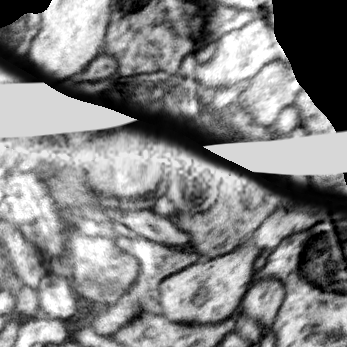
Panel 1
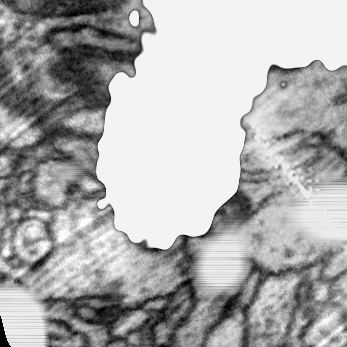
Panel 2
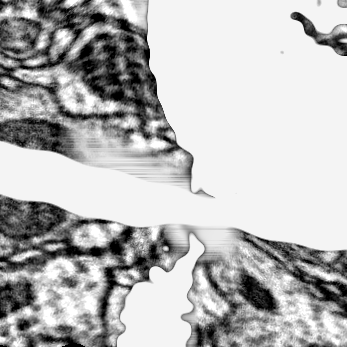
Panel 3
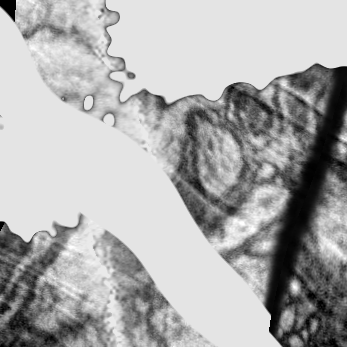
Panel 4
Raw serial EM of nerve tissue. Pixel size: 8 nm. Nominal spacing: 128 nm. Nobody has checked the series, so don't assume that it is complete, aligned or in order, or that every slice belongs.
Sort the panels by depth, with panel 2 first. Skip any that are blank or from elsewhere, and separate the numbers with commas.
2, 4, 1, 3

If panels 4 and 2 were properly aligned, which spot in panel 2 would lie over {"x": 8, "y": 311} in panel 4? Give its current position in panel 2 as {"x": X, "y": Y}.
{"x": 18, "y": 27}

